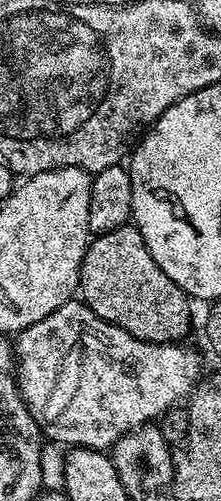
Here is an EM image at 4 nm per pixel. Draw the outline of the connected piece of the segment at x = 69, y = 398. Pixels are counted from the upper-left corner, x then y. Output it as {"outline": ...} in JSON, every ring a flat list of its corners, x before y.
{"outline":[[72,298,60,310,52,310,48,318,28,326,16,336,16,375,18,386,22,390,22,397,36,421,42,429,42,435,47,441,69,446,70,448,97,448,99,450,113,449,114,443,126,436,129,432,134,432,141,428,143,424,157,421,157,416,162,416,173,404,178,404,187,399,200,383,198,377,198,356,187,345,182,342,171,342,169,344,157,344,151,340,141,340,132,334,128,334,120,326,109,324,104,318,100,318,81,299]]}

